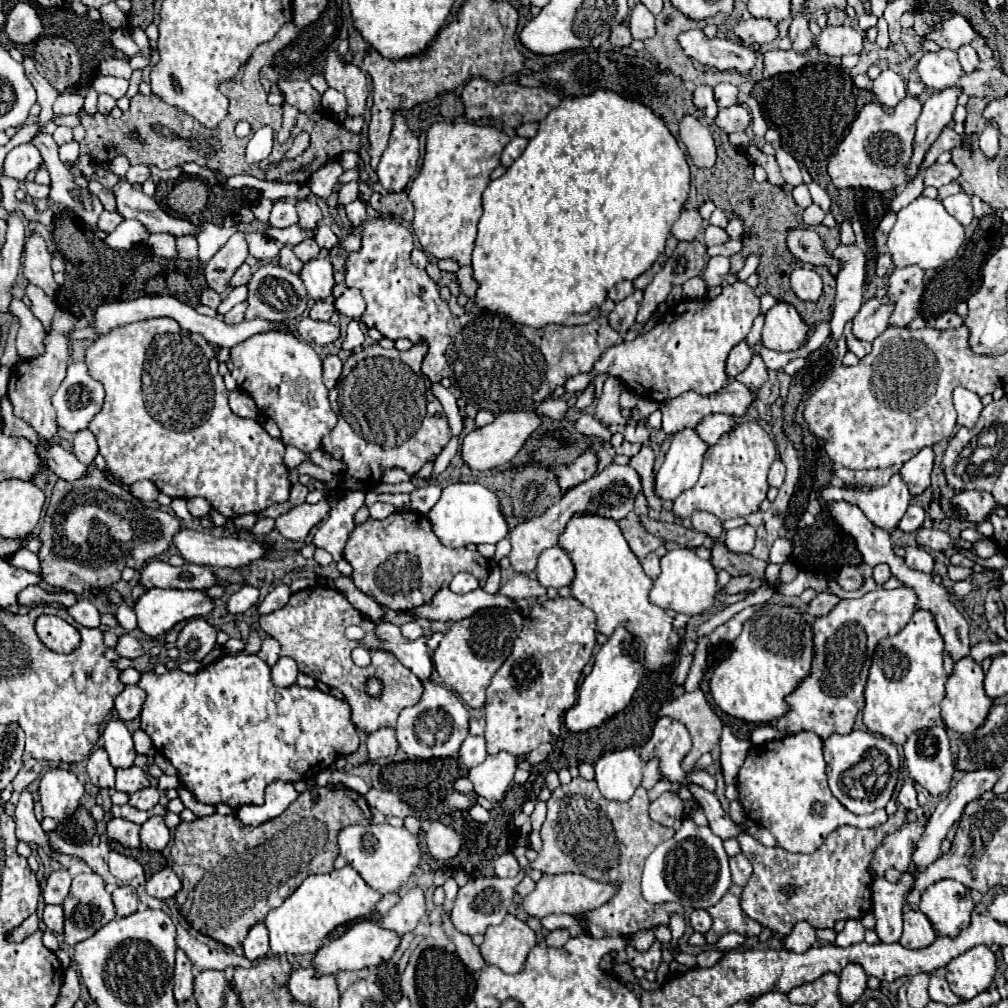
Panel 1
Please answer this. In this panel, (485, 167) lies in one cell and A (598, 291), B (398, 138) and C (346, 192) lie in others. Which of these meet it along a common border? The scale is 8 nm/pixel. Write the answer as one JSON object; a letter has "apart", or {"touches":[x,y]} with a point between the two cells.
{"A":{"touches":[478,222]},"B":{"touches":[410,181]},"C":"apart"}

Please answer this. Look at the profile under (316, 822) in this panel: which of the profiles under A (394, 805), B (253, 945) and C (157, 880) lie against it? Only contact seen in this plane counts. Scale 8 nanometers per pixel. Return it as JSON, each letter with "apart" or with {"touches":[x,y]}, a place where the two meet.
{"A":{"touches":[366,802]},"B":{"touches":[249,930]},"C":{"touches":[178,876]}}

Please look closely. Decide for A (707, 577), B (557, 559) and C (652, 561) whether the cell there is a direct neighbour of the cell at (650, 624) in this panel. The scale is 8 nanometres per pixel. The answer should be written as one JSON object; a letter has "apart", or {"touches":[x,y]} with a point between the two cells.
{"A":{"touches":[655,603]},"B":{"touches":[570,560]},"C":{"touches":[644,571]}}

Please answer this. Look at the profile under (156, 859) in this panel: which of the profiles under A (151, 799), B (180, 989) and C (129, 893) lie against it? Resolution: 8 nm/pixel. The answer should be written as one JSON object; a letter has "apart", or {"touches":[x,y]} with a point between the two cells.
{"A":"apart","B":"apart","C":"apart"}

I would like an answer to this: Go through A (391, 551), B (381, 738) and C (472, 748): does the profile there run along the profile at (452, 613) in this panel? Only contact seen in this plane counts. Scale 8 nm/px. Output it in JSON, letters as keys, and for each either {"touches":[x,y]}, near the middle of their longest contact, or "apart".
{"A":{"touches":[427,602]},"B":"apart","C":"apart"}

